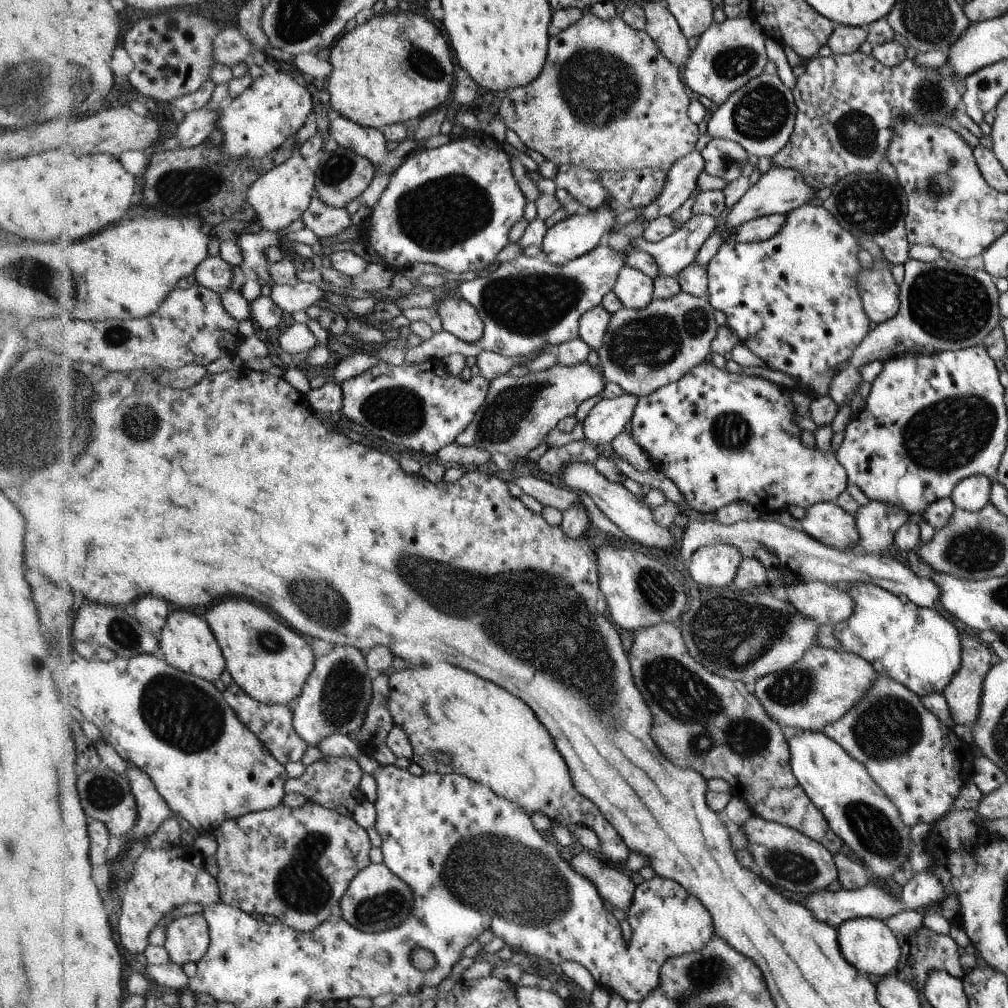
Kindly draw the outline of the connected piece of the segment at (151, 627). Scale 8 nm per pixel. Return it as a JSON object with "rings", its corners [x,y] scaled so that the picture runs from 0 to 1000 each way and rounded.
{"rings":[[[145,591],[135,599],[133,610],[148,626],[159,633],[172,604],[173,601],[169,601],[165,595],[159,595],[155,591]]]}

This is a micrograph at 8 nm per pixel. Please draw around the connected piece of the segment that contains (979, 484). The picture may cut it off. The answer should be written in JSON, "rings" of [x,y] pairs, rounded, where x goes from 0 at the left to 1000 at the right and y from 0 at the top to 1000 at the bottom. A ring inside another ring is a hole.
{"rings":[[[966,471],[952,477],[942,493],[948,503],[970,508],[982,498],[983,482],[984,476],[978,471]]]}

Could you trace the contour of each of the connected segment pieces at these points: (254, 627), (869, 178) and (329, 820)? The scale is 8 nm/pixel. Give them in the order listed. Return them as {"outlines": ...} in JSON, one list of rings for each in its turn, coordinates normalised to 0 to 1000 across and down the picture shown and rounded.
{"outlines":[[[[244,593],[216,597],[208,603],[204,614],[221,642],[225,665],[246,688],[267,699],[293,699],[313,661],[304,631],[292,627],[264,603]]],[[[873,170],[842,173],[827,185],[816,205],[828,213],[829,220],[849,236],[869,240],[884,264],[896,263],[902,257],[900,237],[900,192],[891,179],[884,179]]],[[[308,794],[301,801],[289,801],[282,796],[268,804],[245,808],[244,811],[224,815],[214,826],[220,894],[248,907],[269,907],[278,915],[282,914],[303,926],[329,911],[329,903],[338,897],[348,875],[368,857],[366,845],[369,838],[361,820],[350,811],[338,809]]]]}

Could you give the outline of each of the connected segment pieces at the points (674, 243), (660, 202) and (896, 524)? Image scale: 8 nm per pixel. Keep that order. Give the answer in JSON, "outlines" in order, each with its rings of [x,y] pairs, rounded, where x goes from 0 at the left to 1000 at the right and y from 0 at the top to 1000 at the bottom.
{"outlines":[[[[703,212],[686,213],[675,227],[655,240],[643,240],[632,234],[625,241],[628,246],[646,252],[652,258],[654,273],[671,275],[689,259],[696,242],[708,230],[711,218]]],[[[688,148],[688,151],[682,153],[665,169],[654,193],[632,217],[641,216],[646,220],[652,214],[666,213],[669,208],[673,208],[691,187],[690,176],[698,167],[696,152]]],[[[863,497],[853,502],[847,514],[854,536],[844,546],[873,550],[886,539],[887,531],[903,512],[900,506],[883,499]]]]}

